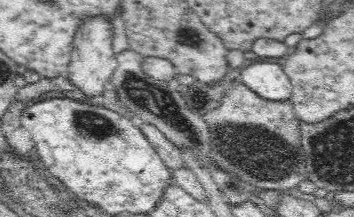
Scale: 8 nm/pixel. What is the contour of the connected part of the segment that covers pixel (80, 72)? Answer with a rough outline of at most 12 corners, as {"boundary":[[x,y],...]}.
{"boundary":[[91,18],[74,39],[68,81],[98,97],[117,66],[112,23]]}

